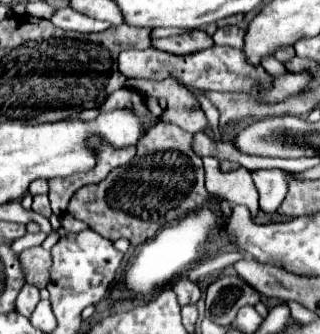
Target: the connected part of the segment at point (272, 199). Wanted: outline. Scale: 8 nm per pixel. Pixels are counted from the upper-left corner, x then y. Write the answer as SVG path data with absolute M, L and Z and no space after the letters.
M273 169L273 171L253 171L253 181L259 191L259 207L263 213L275 213L277 207L281 205L285 193L287 193L287 183L285 183L285 171Z

